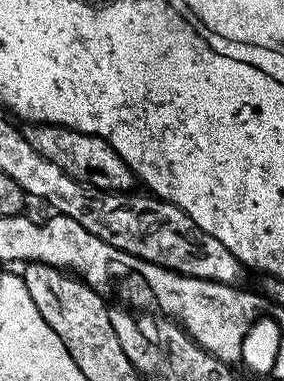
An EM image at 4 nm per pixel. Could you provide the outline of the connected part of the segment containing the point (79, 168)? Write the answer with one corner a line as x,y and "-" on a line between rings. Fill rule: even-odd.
28,123
23,126
22,132
26,143
42,155
42,159
50,159
50,163
62,167
62,171
84,185
100,188
106,192
127,193
137,184
136,174
130,166
106,143
106,139
95,137
89,133
80,133
76,129
67,129
61,125
42,125

